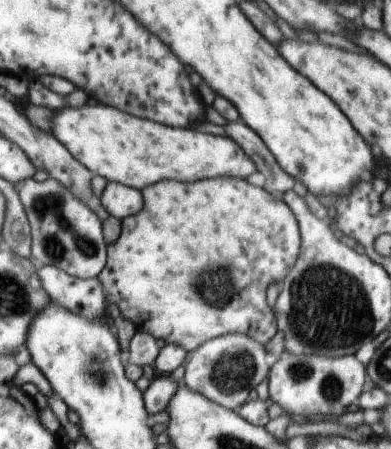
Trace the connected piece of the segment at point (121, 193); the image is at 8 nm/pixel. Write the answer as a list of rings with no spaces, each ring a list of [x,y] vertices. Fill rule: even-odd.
[[[109,181],[103,193],[104,206],[121,220],[134,216],[142,210],[144,202],[140,190],[124,186],[121,182]]]

